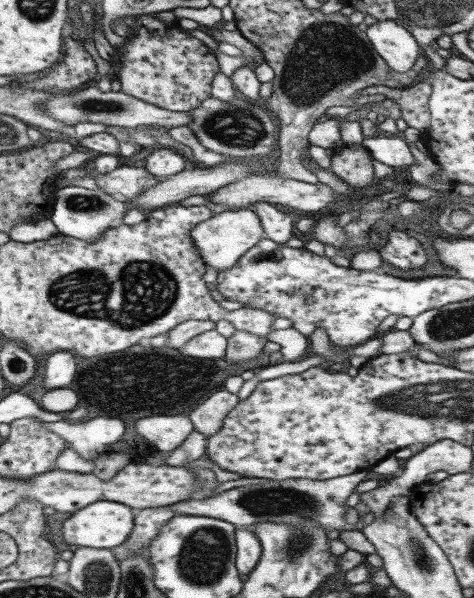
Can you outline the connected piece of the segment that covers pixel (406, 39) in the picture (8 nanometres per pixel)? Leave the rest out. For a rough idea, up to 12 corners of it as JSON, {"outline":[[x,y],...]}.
{"outline":[[377,21],[366,33],[390,69],[409,71],[422,55],[397,21]]}

